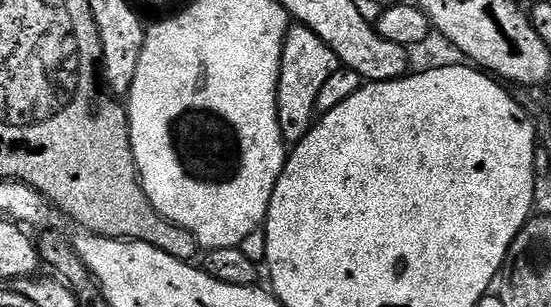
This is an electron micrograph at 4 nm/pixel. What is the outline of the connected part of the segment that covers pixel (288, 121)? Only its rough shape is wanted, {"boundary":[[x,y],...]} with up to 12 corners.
{"boundary":[[305,25],[289,28],[280,60],[285,142],[314,124],[334,51]]}

